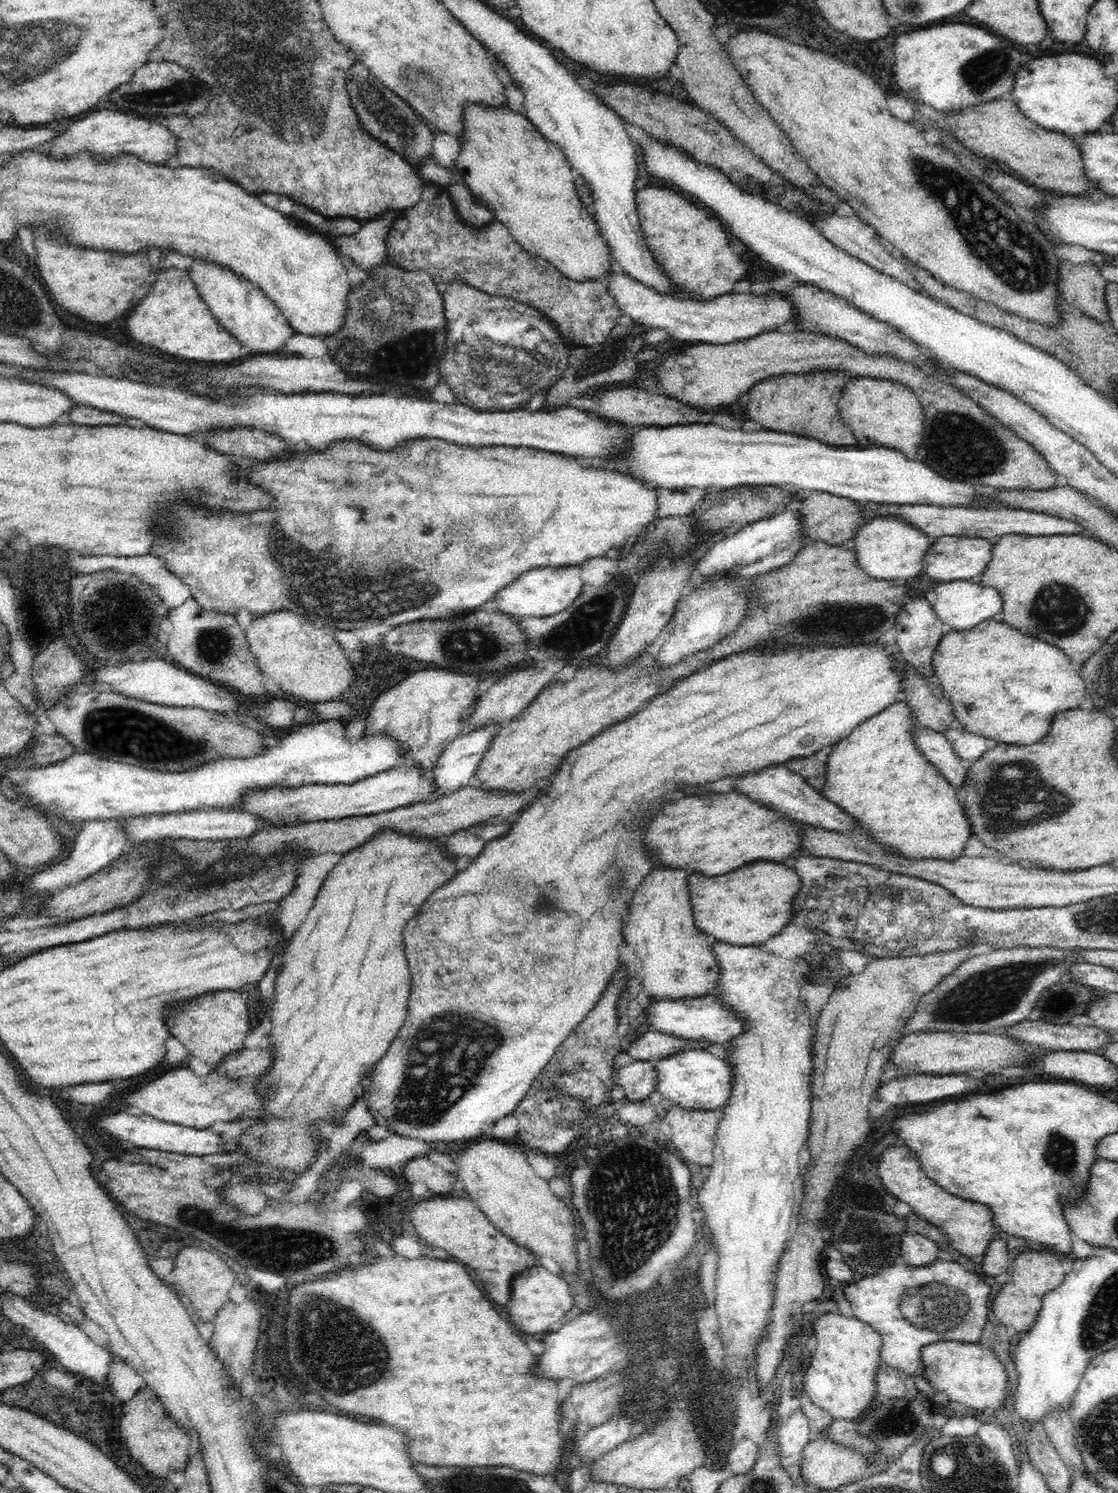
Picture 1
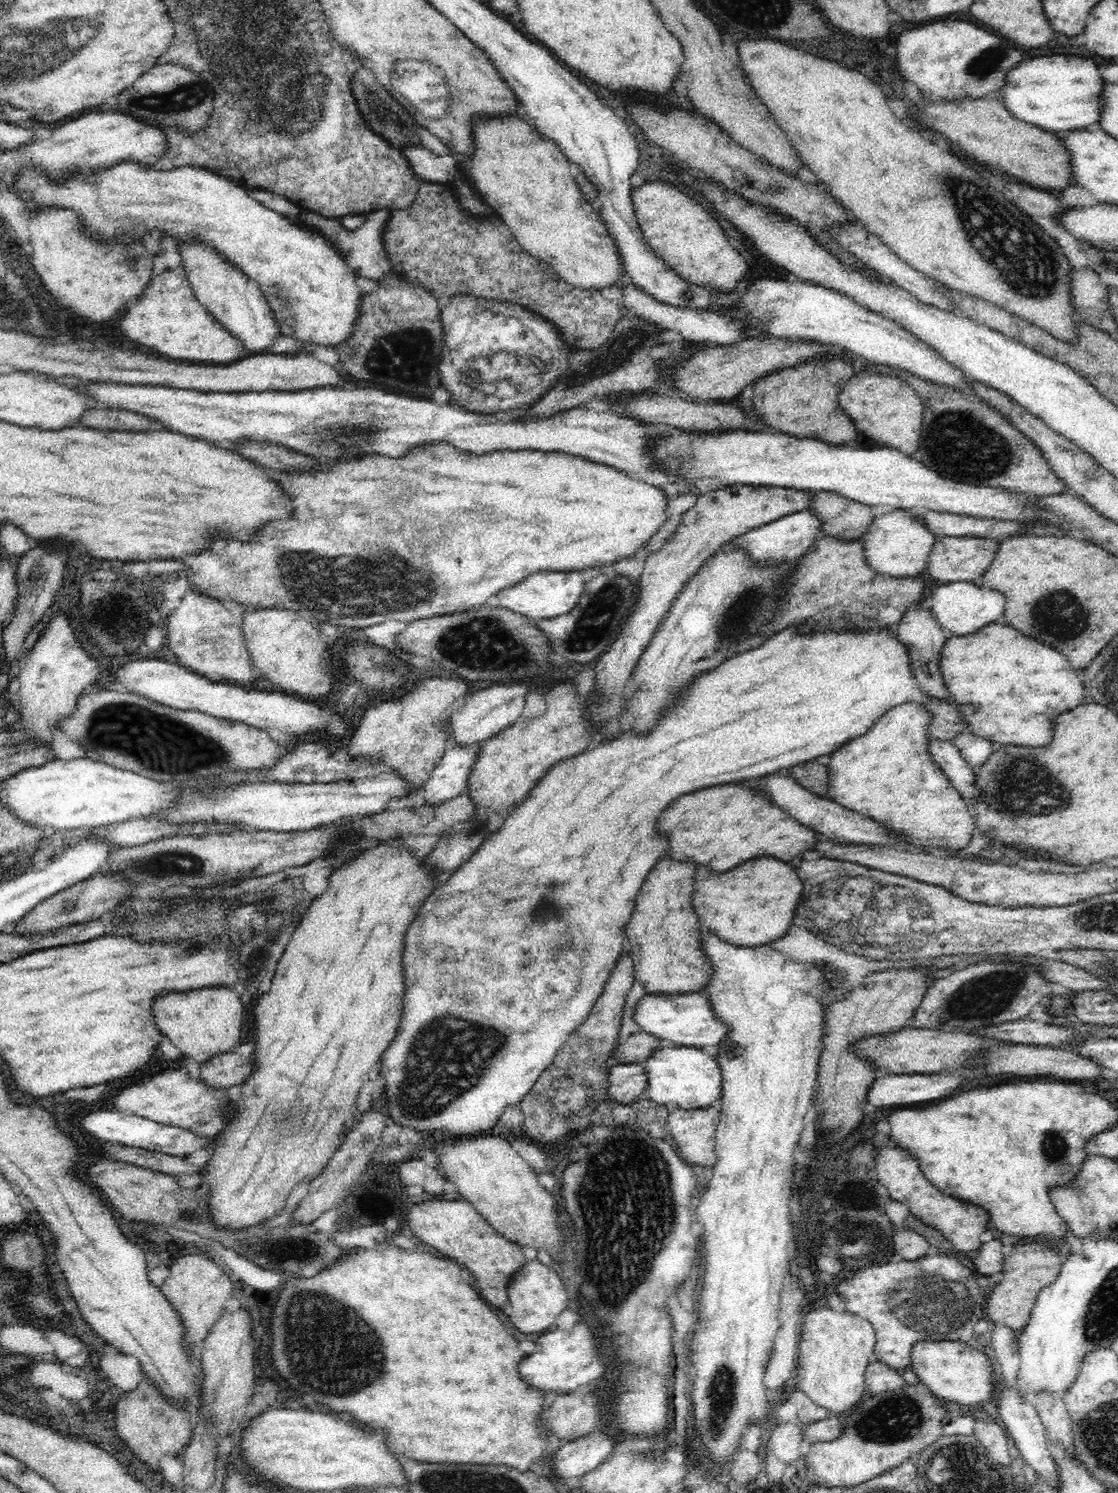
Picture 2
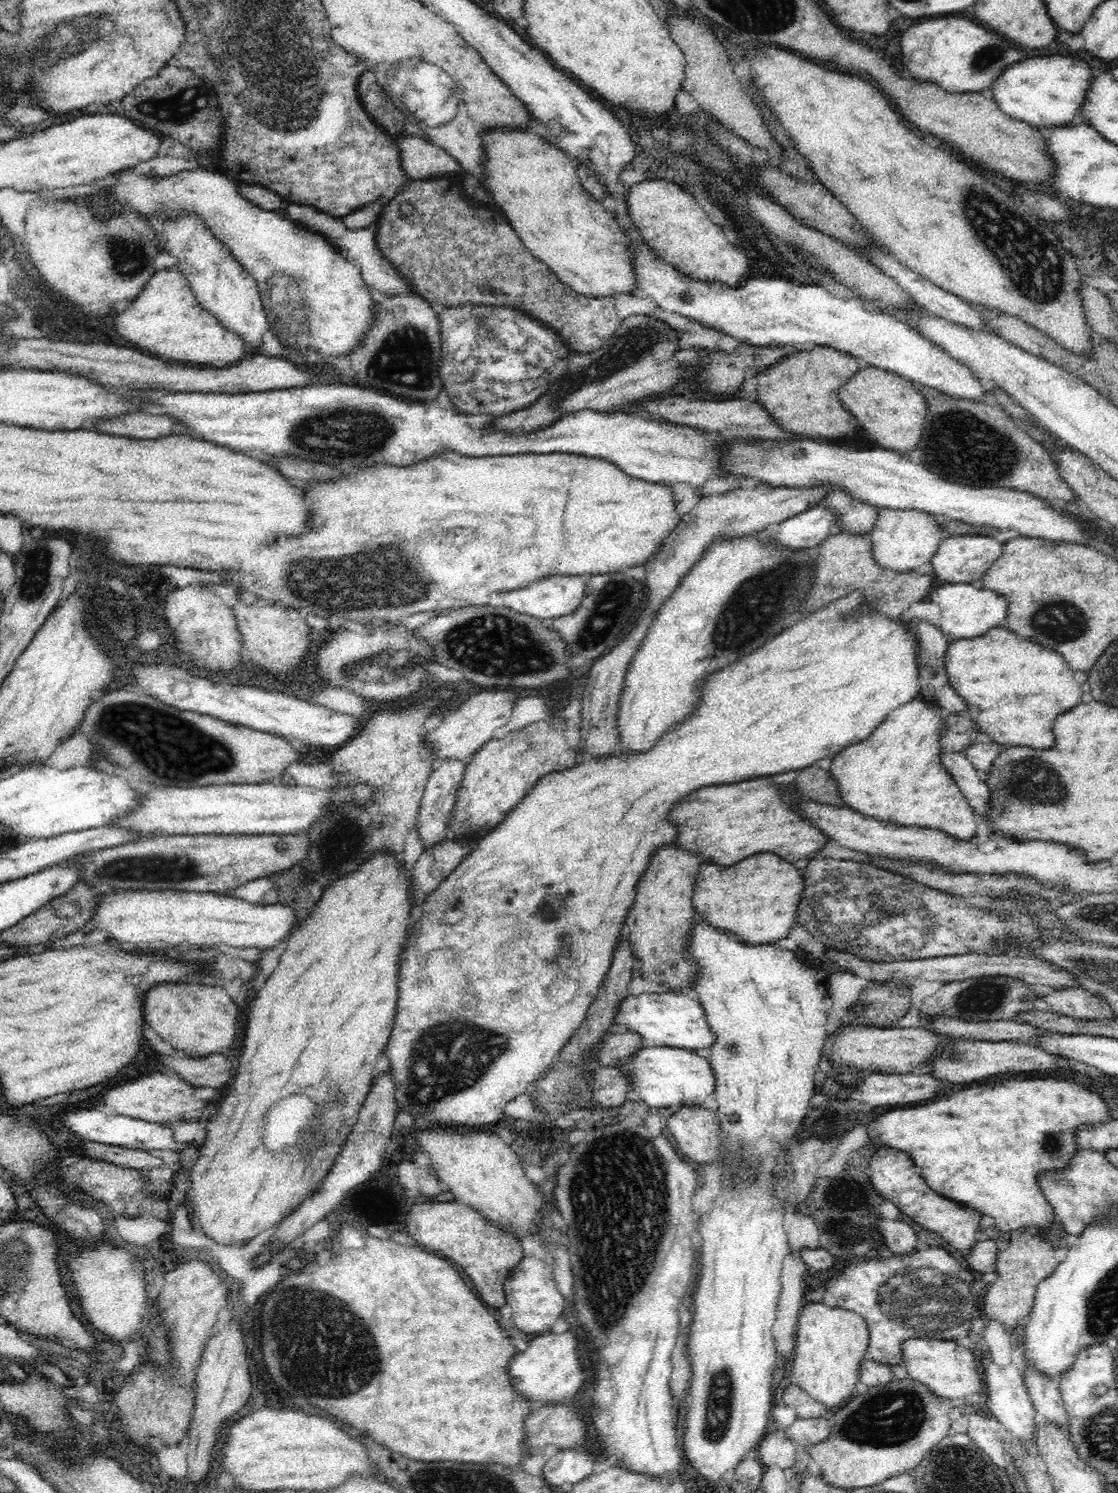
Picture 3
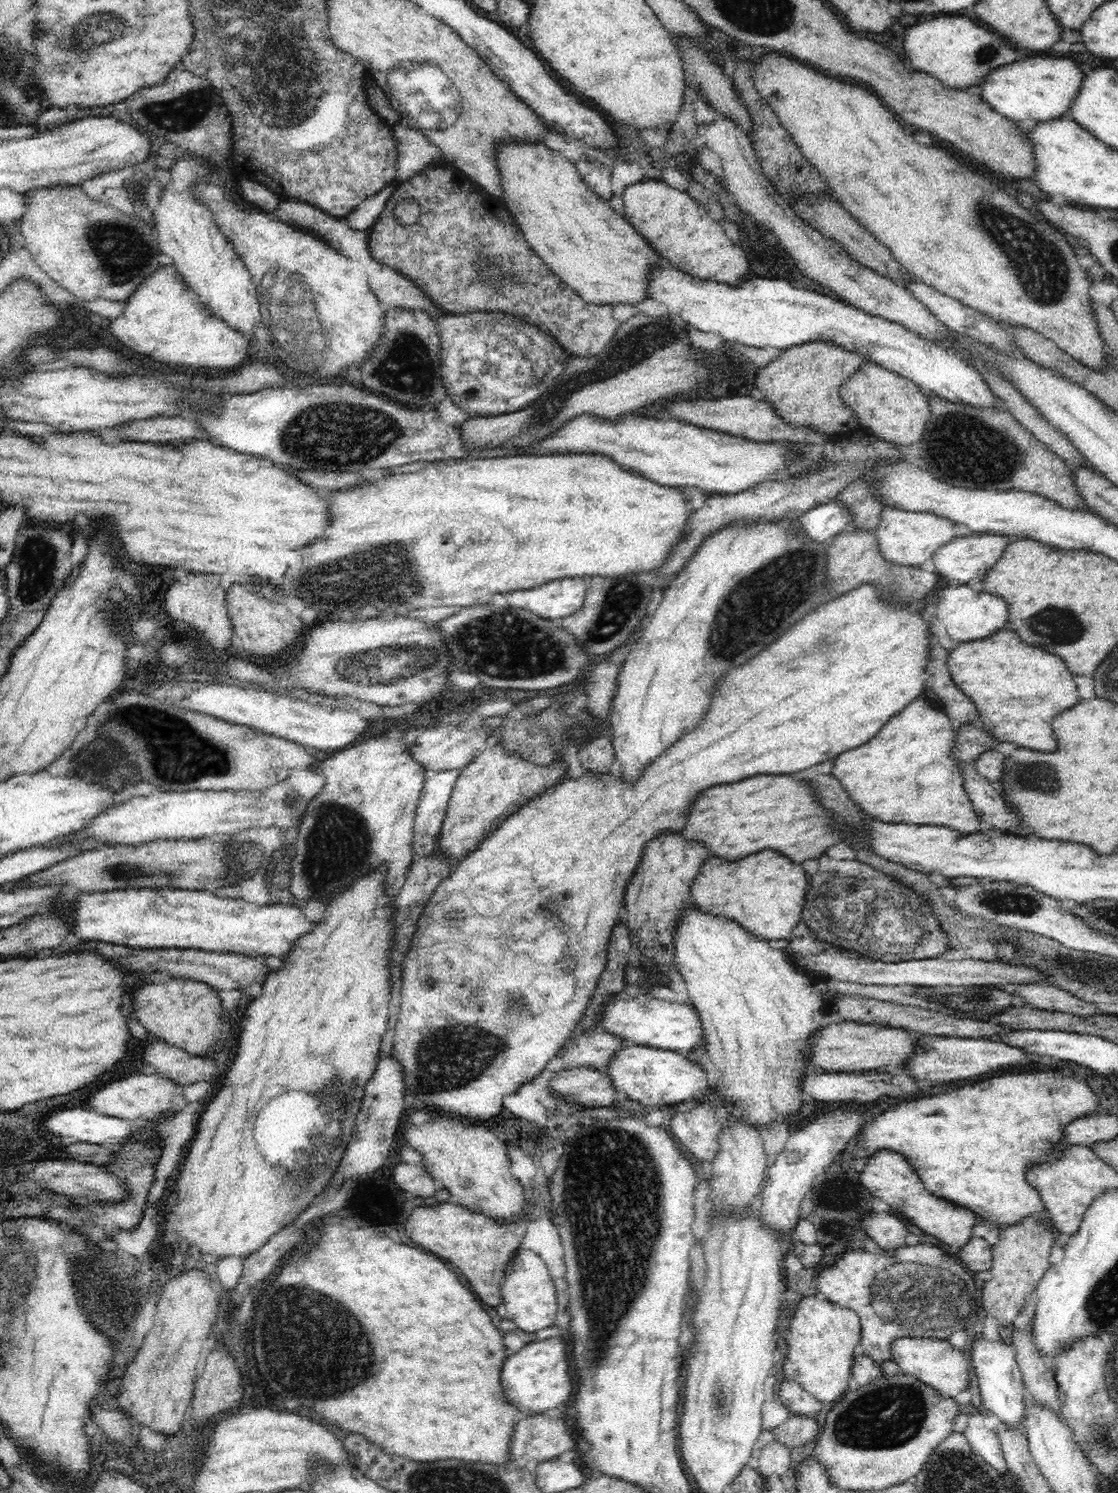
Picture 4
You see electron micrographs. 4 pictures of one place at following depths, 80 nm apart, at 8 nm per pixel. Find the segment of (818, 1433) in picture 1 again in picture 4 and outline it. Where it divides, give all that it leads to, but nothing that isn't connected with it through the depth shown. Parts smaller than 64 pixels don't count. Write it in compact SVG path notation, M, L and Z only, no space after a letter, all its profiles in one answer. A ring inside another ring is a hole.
M816 1295L801 1298L789 1318L784 1333L786 1360L782 1364L785 1380L780 1385L780 1402L792 1414L814 1417L823 1403L836 1402L848 1391L852 1359L856 1355L861 1324L855 1310L844 1308Z

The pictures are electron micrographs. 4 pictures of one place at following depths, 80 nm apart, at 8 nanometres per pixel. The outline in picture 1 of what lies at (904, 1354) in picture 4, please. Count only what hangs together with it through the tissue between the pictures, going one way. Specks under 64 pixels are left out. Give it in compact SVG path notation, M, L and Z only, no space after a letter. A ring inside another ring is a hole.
M940 1341L923 1349L923 1363L926 1366L925 1379L936 1392L942 1392L950 1400L958 1402L966 1408L1002 1408L1008 1394L1008 1376L1004 1364L996 1358L996 1354L987 1346L979 1343L963 1343L959 1341Z

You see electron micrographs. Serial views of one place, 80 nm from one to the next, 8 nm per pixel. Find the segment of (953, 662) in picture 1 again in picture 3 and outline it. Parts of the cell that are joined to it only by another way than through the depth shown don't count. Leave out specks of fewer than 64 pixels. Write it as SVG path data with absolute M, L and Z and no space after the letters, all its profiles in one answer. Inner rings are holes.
M1004 625L994 626L976 638L950 640L948 651L945 652L944 668L953 692L965 702L966 716L985 734L988 741L1001 746L1022 746L1037 752L1048 750L1055 742L1052 732L1054 718L1081 703L1082 688L1074 680L1074 672L1068 668L1066 660L1040 644L1020 640Z

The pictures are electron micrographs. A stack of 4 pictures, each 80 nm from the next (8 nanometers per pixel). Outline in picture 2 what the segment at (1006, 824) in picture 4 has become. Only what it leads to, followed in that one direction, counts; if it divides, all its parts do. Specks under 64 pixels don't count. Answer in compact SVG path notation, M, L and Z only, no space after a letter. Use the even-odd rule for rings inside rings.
M931 737L926 747L932 761L942 769L965 800L976 799L978 790L974 769L964 760L958 747L947 740L936 740Z

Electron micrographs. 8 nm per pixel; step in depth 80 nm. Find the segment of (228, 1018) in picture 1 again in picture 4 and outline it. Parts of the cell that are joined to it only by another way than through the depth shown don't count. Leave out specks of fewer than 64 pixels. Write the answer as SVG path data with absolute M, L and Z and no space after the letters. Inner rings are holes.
M170 977L162 982L140 985L131 994L137 1021L155 1040L185 1050L192 1056L205 1056L208 1049L220 1048L230 1036L230 1022L224 1018L220 998L210 985L188 978Z

